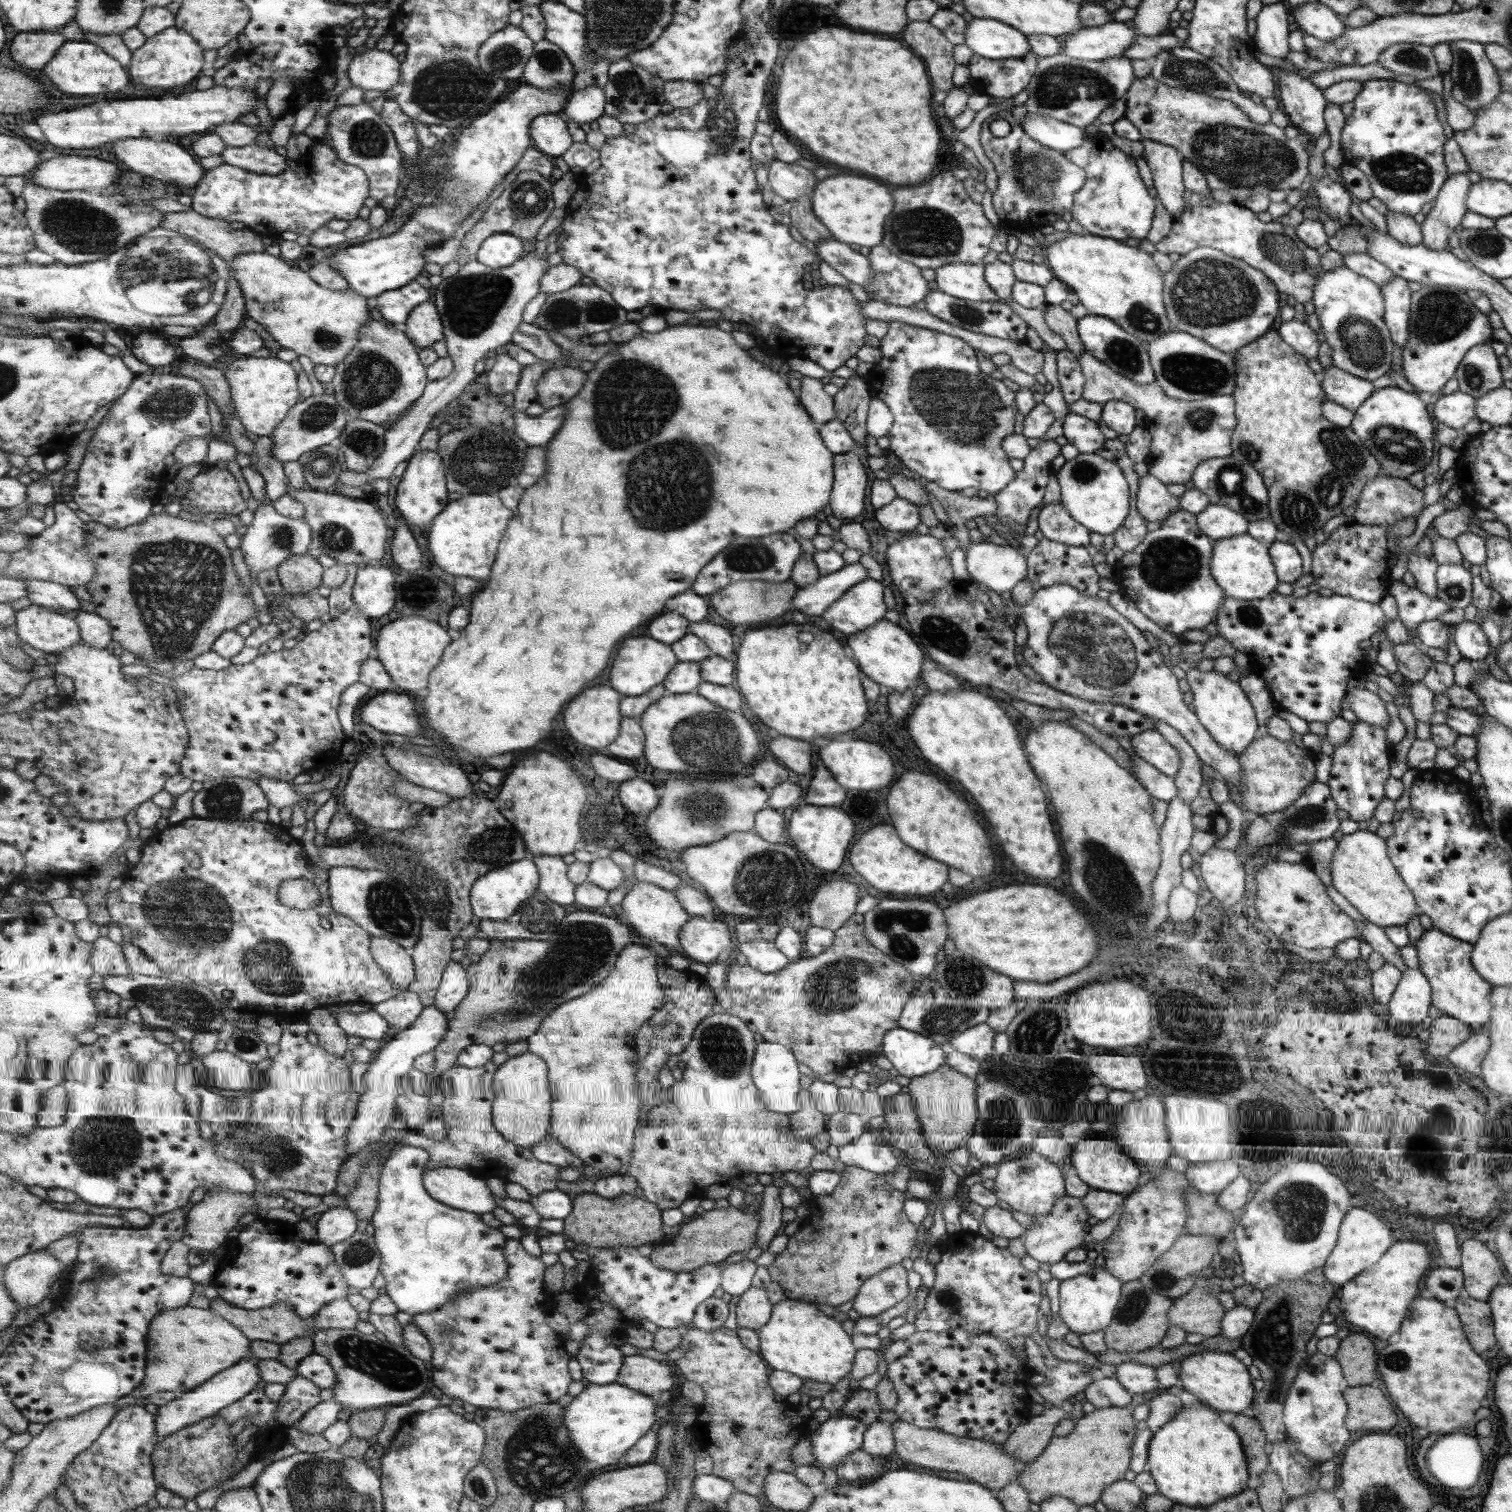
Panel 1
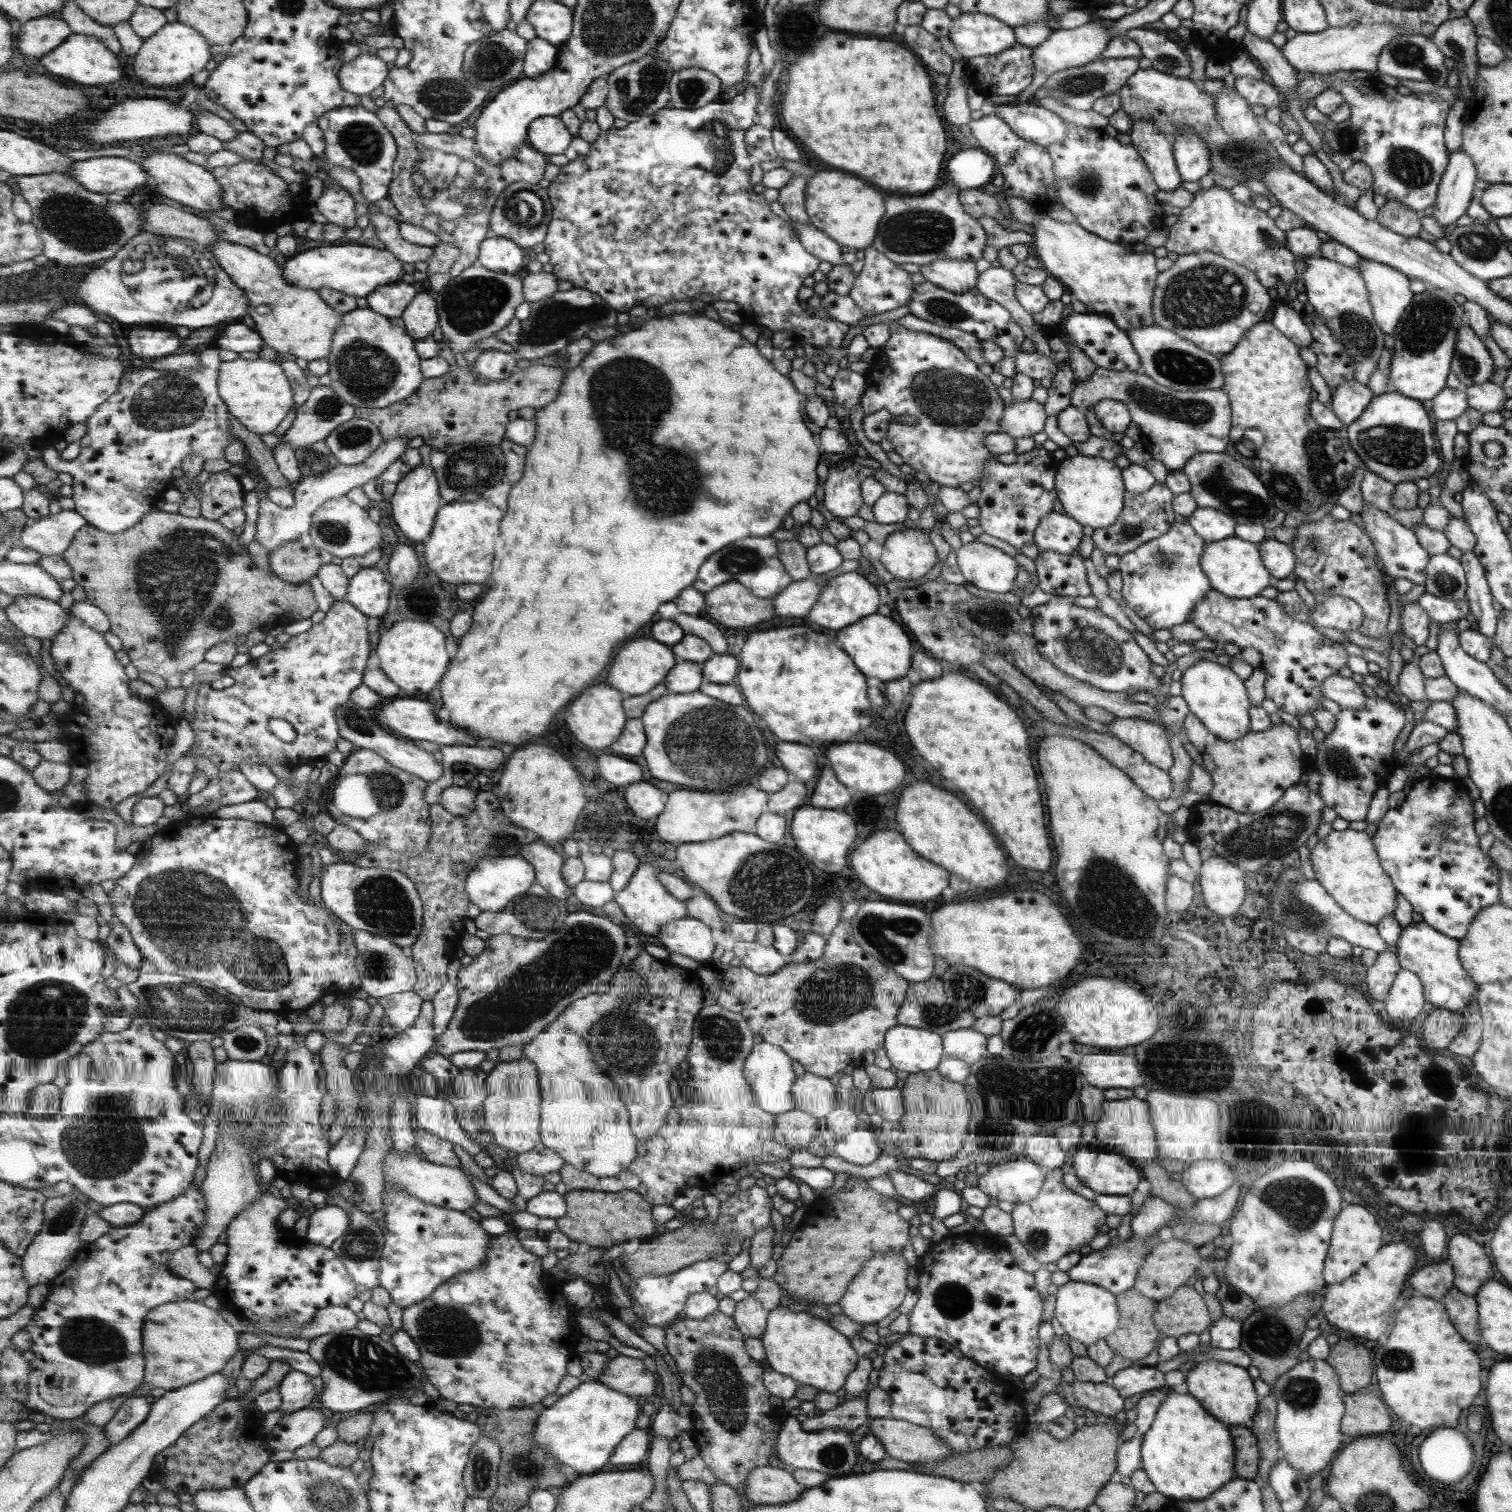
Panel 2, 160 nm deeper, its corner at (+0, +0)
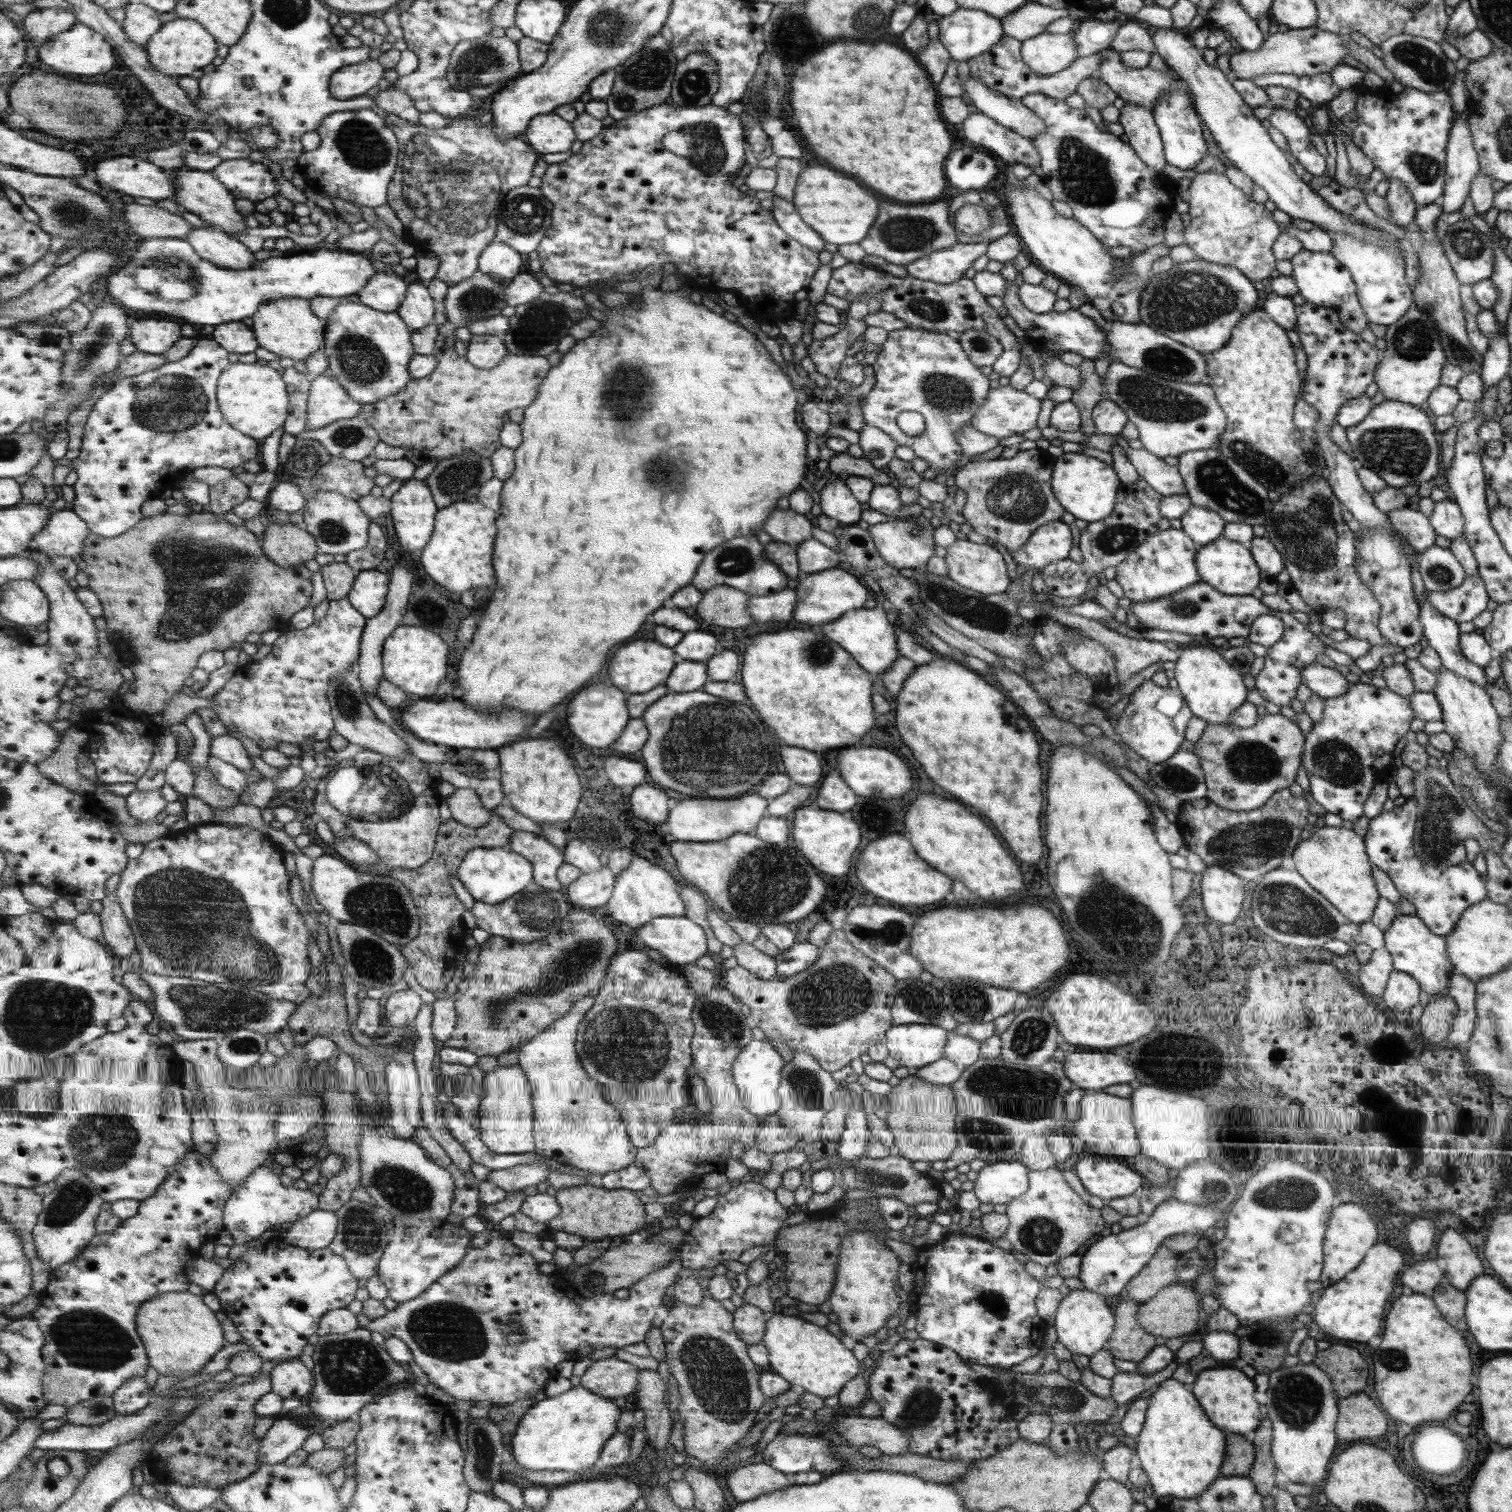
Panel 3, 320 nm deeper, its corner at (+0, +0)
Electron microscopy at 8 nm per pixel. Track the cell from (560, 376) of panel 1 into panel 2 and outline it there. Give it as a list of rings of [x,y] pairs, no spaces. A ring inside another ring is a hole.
[[[533,363],[524,368],[524,371],[515,371],[505,380],[491,380],[479,374],[474,367],[451,365],[450,371],[437,378],[424,378],[417,392],[408,396],[405,400],[390,404],[385,408],[359,407],[357,417],[370,420],[376,424],[381,431],[384,442],[394,438],[408,438],[413,440],[420,436],[423,443],[430,445],[432,449],[439,452],[451,450],[455,444],[483,444],[493,445],[503,442],[509,426],[509,412],[521,410],[521,408],[543,408],[551,404],[557,398],[565,378],[566,370],[559,369],[555,365]]]

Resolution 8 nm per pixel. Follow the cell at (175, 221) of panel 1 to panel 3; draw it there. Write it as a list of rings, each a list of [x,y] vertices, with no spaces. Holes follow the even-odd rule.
[[[127,204],[124,216],[126,225],[145,238],[185,239],[193,228],[185,218],[155,205]]]

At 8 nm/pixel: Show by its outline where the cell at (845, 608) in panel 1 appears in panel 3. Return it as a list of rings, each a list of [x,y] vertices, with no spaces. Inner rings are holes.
[[[839,566],[829,570],[821,570],[811,575],[801,575],[801,580],[794,586],[795,604],[792,620],[803,622],[809,626],[821,626],[839,619],[845,612],[857,610],[867,600],[867,590]]]

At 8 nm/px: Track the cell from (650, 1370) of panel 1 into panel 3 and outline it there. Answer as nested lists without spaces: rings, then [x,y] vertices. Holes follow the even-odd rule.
[[[615,1356],[593,1361],[580,1377],[580,1384],[587,1390],[615,1399],[635,1394],[639,1369]]]

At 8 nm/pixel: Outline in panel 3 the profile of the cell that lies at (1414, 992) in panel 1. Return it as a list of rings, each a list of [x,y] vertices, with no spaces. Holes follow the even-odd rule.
[[[1391,969],[1381,1000],[1387,1008],[1393,1010],[1409,1010],[1417,1004],[1419,996],[1419,985],[1408,974]]]

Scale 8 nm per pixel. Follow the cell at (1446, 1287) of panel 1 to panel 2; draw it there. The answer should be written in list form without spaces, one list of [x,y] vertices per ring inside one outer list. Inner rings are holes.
[[[1433,1263],[1416,1270],[1409,1278],[1409,1286],[1417,1290],[1415,1295],[1440,1301],[1444,1292],[1452,1286],[1453,1271],[1448,1263]]]

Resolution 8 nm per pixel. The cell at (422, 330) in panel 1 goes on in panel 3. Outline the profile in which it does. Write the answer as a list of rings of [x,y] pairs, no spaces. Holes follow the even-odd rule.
[[[412,282],[398,313],[414,332],[431,324],[435,318],[435,305],[435,299],[431,296],[427,283]]]

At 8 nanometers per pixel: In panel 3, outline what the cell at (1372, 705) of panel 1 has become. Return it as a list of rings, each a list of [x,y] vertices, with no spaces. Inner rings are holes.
[[[1317,663],[1303,666],[1300,673],[1302,684],[1322,699],[1341,696],[1349,688],[1349,683],[1339,671]]]

